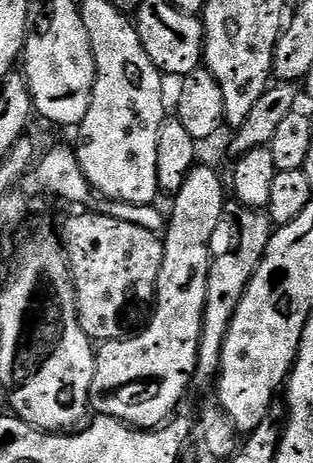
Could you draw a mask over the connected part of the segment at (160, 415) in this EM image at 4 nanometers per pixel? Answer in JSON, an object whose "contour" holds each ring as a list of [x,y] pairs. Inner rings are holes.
{"contour":[[[196,166],[188,174],[184,186],[180,186],[180,190],[173,193],[174,209],[168,212],[162,245],[164,262],[160,266],[158,294],[152,315],[141,330],[135,331],[125,340],[107,340],[97,349],[90,391],[90,408],[97,415],[111,416],[132,428],[149,430],[167,423],[177,413],[174,411],[177,410],[190,380],[192,384],[198,371],[198,343],[202,337],[202,319],[208,294],[210,243],[216,230],[216,222],[222,220],[228,208],[226,192],[228,196],[227,185],[226,188],[222,185],[216,169]]]}

